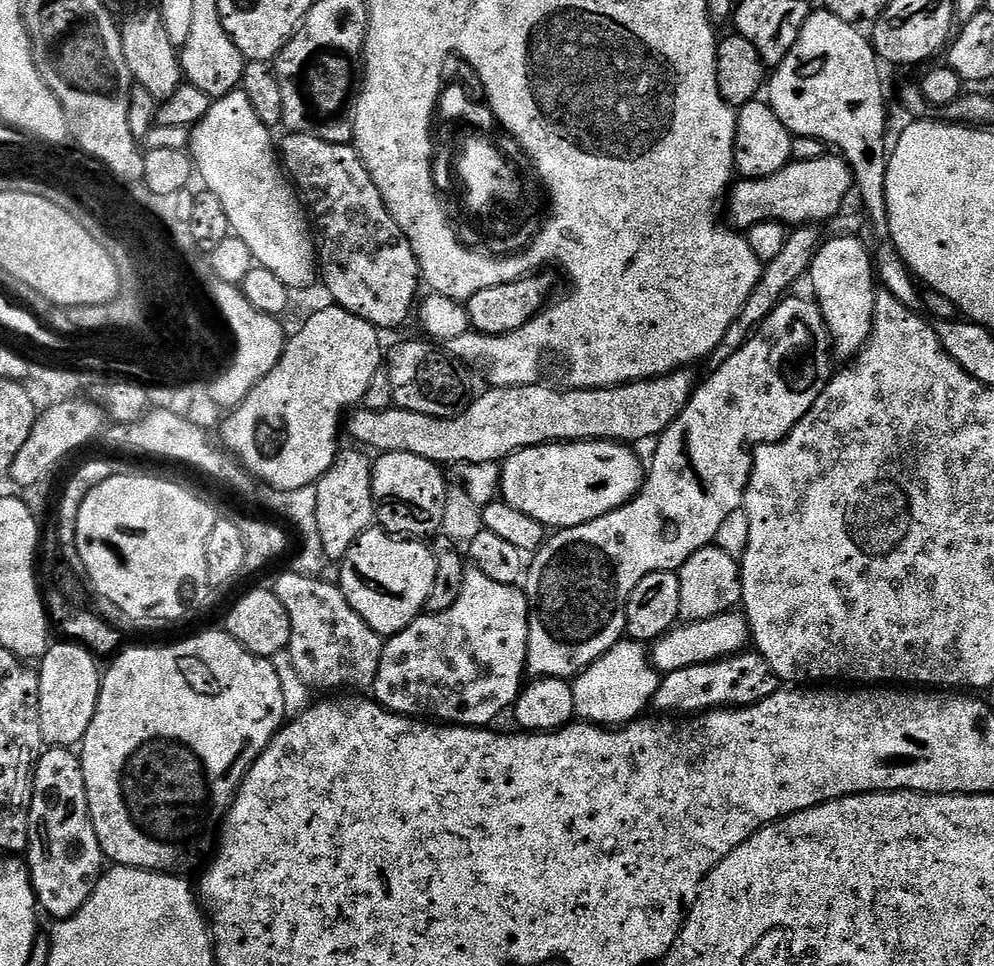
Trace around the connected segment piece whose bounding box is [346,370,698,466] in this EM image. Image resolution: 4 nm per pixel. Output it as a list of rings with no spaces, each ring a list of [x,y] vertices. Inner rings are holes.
[[[681,370],[678,372],[671,372],[668,376],[657,376],[655,380],[639,380],[633,384],[622,384],[618,388],[574,388],[569,387],[568,392],[559,392],[556,388],[547,388],[544,382],[539,384],[527,384],[521,388],[498,388],[495,386],[489,387],[490,390],[485,396],[477,395],[473,399],[471,406],[460,416],[454,418],[434,418],[430,414],[418,414],[411,412],[405,408],[397,408],[389,406],[383,410],[356,410],[351,413],[350,419],[346,424],[346,432],[353,436],[360,445],[365,449],[377,448],[377,453],[383,454],[385,452],[393,452],[394,454],[418,454],[418,458],[426,458],[430,462],[439,464],[441,466],[449,466],[448,464],[456,464],[455,466],[463,466],[466,464],[494,464],[503,462],[508,457],[513,456],[515,452],[521,452],[527,448],[534,446],[542,446],[543,444],[566,444],[574,440],[614,440],[617,442],[633,442],[632,440],[652,440],[663,436],[665,430],[672,425],[677,418],[684,413],[688,403],[692,401],[693,393],[698,387],[698,380],[691,376],[691,371]]]

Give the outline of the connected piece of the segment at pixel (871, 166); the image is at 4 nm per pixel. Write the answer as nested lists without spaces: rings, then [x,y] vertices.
[[[827,10],[819,11],[809,15],[802,26],[798,42],[794,42],[790,54],[773,71],[776,73],[773,76],[771,73],[766,96],[768,92],[770,107],[793,137],[812,136],[824,141],[825,145],[832,147],[833,144],[836,147],[833,149],[852,167],[854,184],[868,211],[868,220],[877,238],[884,240],[884,245],[874,252],[874,271],[879,287],[894,294],[902,306],[916,310],[922,304],[921,289],[904,265],[902,257],[897,254],[896,247],[888,242],[892,235],[884,191],[890,144],[884,141],[888,112],[884,109],[881,65],[871,39],[865,33],[863,36],[857,25],[848,24]]]

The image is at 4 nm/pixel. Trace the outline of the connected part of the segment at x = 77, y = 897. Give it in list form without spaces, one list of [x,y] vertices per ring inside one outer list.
[[[49,747],[41,752],[32,781],[32,808],[28,811],[28,851],[26,863],[32,873],[32,888],[41,909],[56,916],[57,921],[75,916],[96,889],[96,884],[106,871],[106,857],[94,830],[92,815],[88,809],[88,795],[84,781],[84,768],[80,757],[71,748]]]

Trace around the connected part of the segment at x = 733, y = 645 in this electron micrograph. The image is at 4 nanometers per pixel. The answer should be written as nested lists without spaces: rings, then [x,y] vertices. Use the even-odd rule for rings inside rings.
[[[733,610],[709,620],[681,623],[651,645],[650,655],[653,664],[656,665],[656,671],[667,674],[703,664],[713,664],[716,660],[727,660],[729,656],[741,655],[749,647],[751,640],[752,630],[747,616]]]

